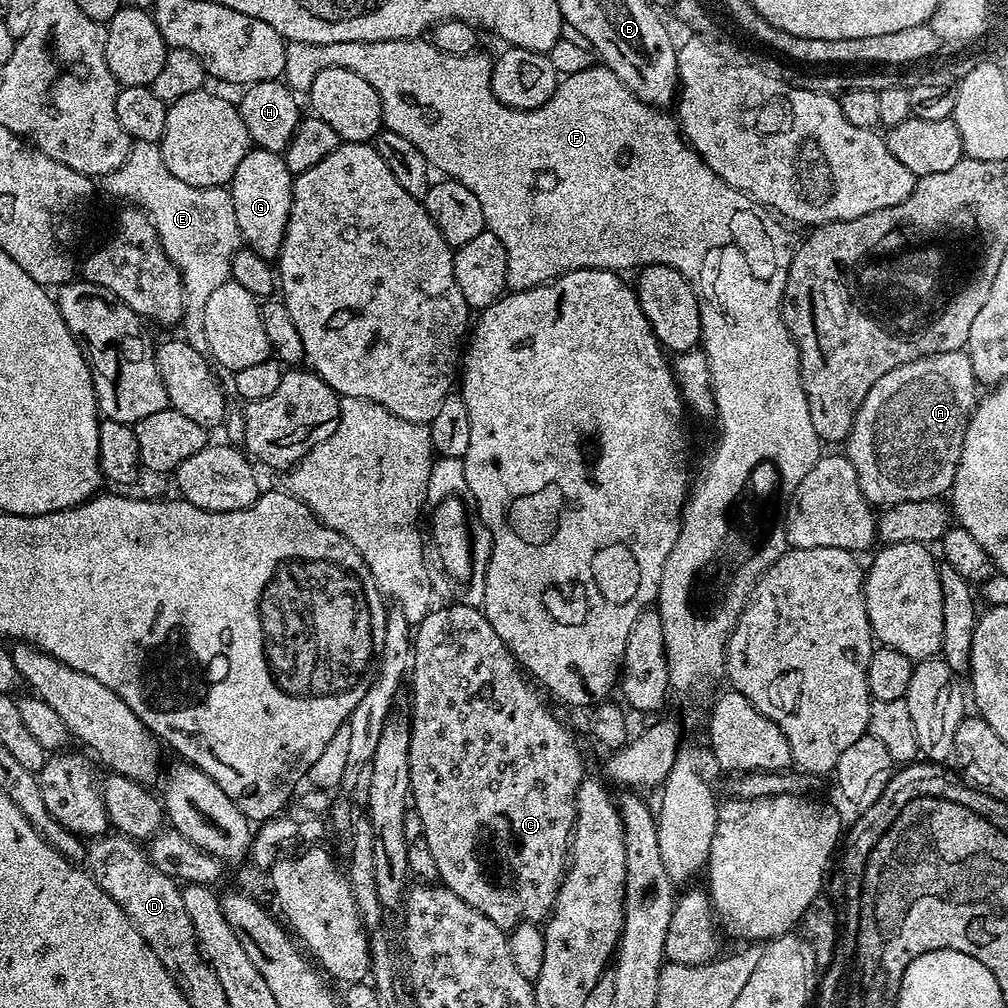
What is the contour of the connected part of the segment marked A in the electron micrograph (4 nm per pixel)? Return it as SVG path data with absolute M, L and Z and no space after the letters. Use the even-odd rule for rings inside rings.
M964 350L948 352L945 356L923 356L914 362L906 362L890 370L890 374L882 374L882 378L870 386L870 394L866 394L856 412L846 441L848 461L854 466L857 482L869 504L887 506L898 502L934 500L949 491L960 461L964 428L978 399L976 388L978 381L974 366L970 366L970 358Z

